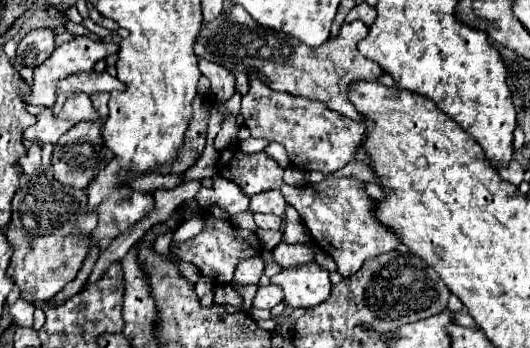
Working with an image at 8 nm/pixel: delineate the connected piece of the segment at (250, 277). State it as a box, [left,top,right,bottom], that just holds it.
[234,256,264,290]

